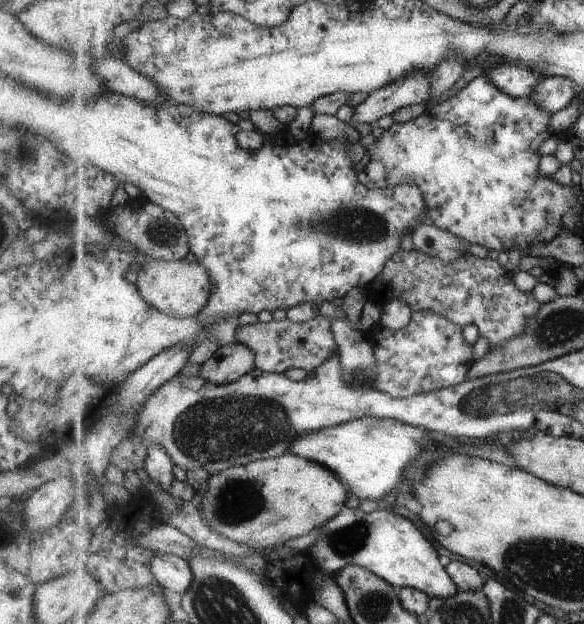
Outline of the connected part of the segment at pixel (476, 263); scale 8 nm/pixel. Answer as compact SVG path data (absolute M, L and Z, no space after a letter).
M399 249L381 274L364 288L364 294L366 300L375 300L381 306L391 299L401 299L413 312L433 311L463 326L474 324L479 336L487 340L489 353L506 341L522 336L528 321L542 307L534 292L519 290L515 286L514 273L509 266L501 266L497 259L479 258L471 253L454 261L444 261L415 249Z

